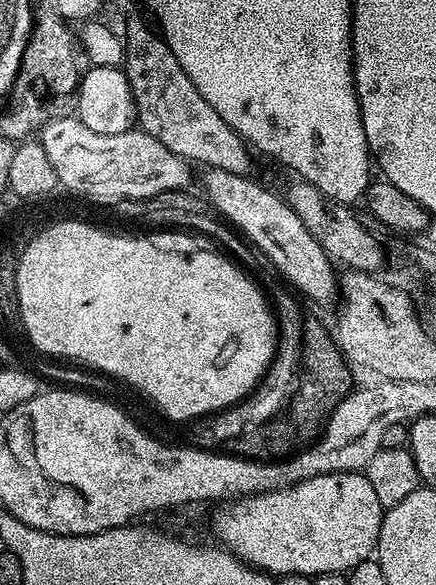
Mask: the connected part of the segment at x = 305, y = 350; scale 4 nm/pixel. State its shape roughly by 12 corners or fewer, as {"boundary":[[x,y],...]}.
{"boundary":[[297,311],[297,360],[265,420],[204,447],[276,462],[308,448],[355,387],[315,313]]}

